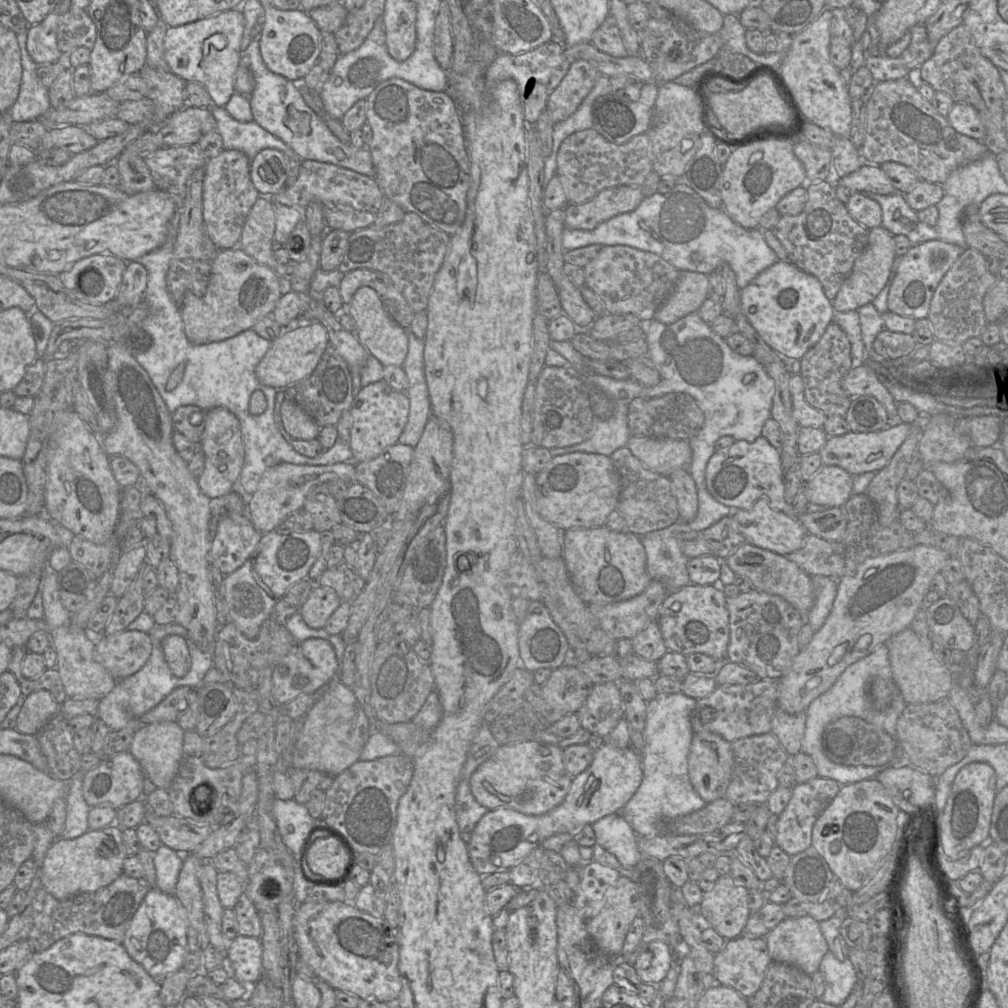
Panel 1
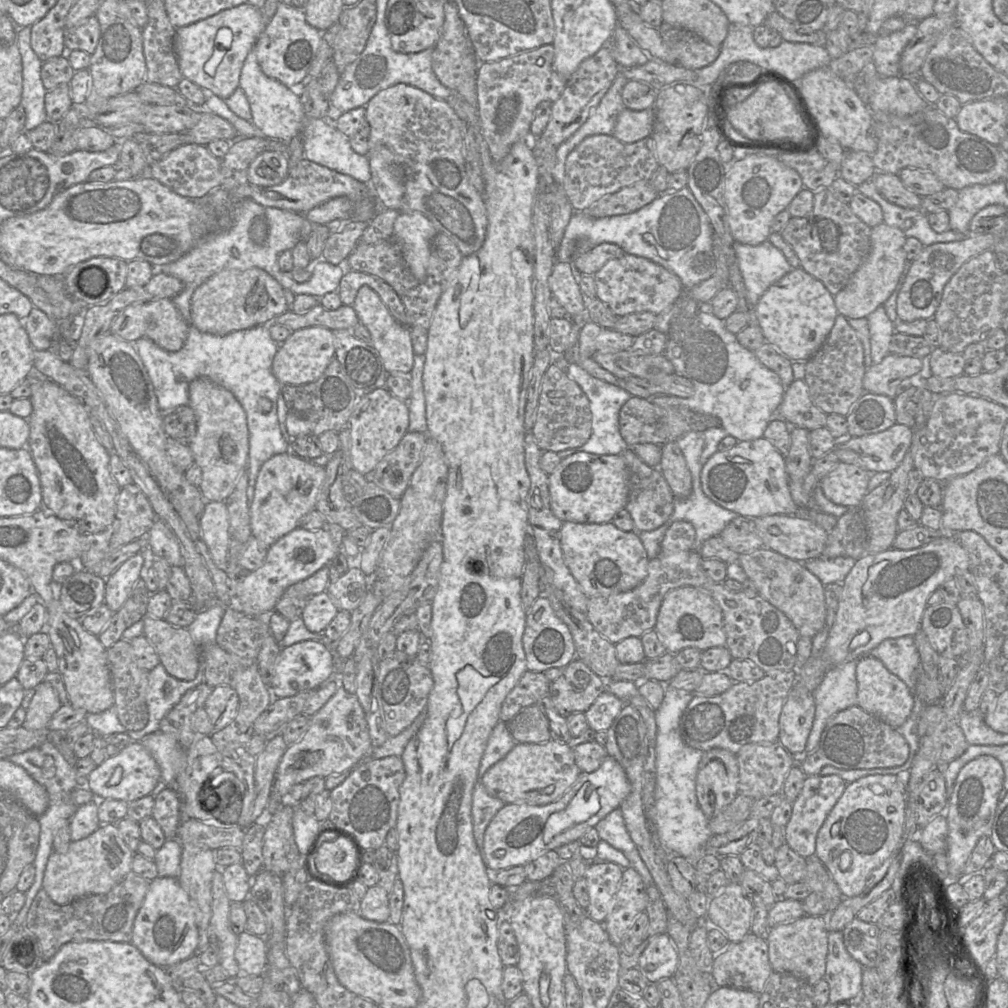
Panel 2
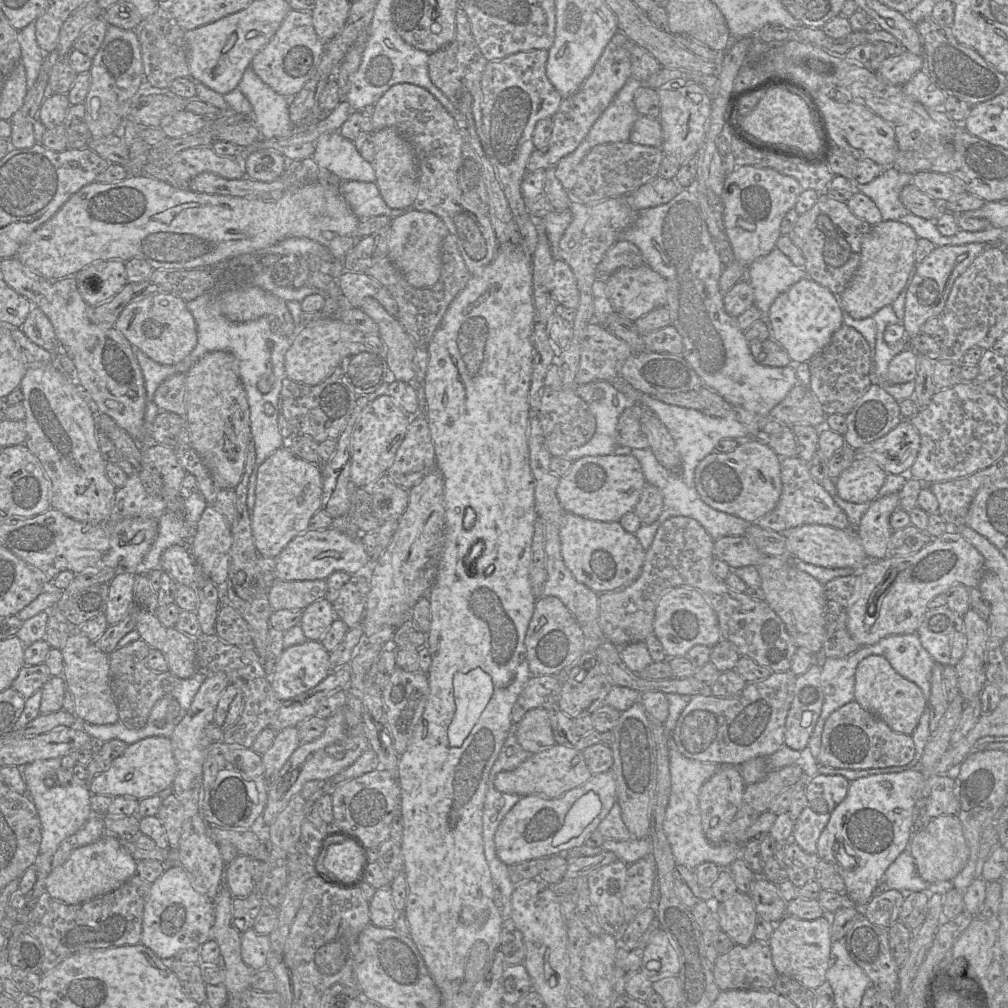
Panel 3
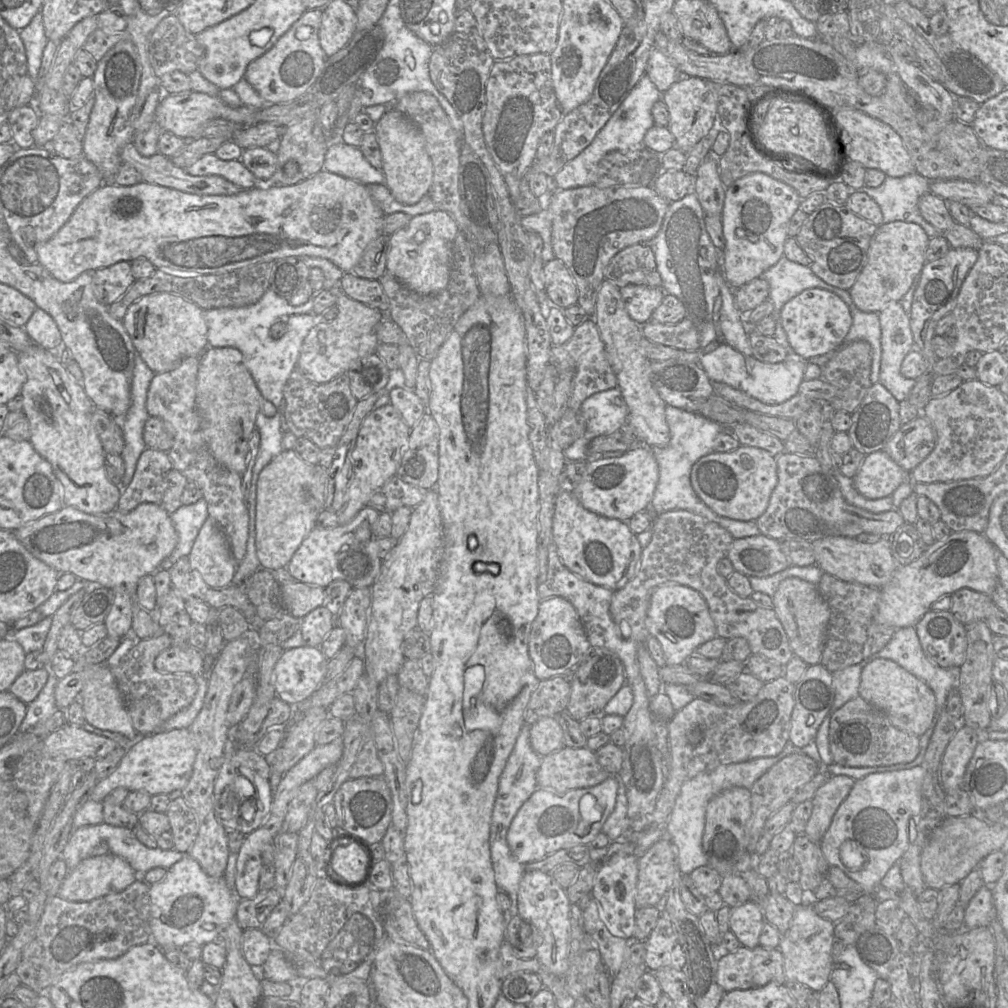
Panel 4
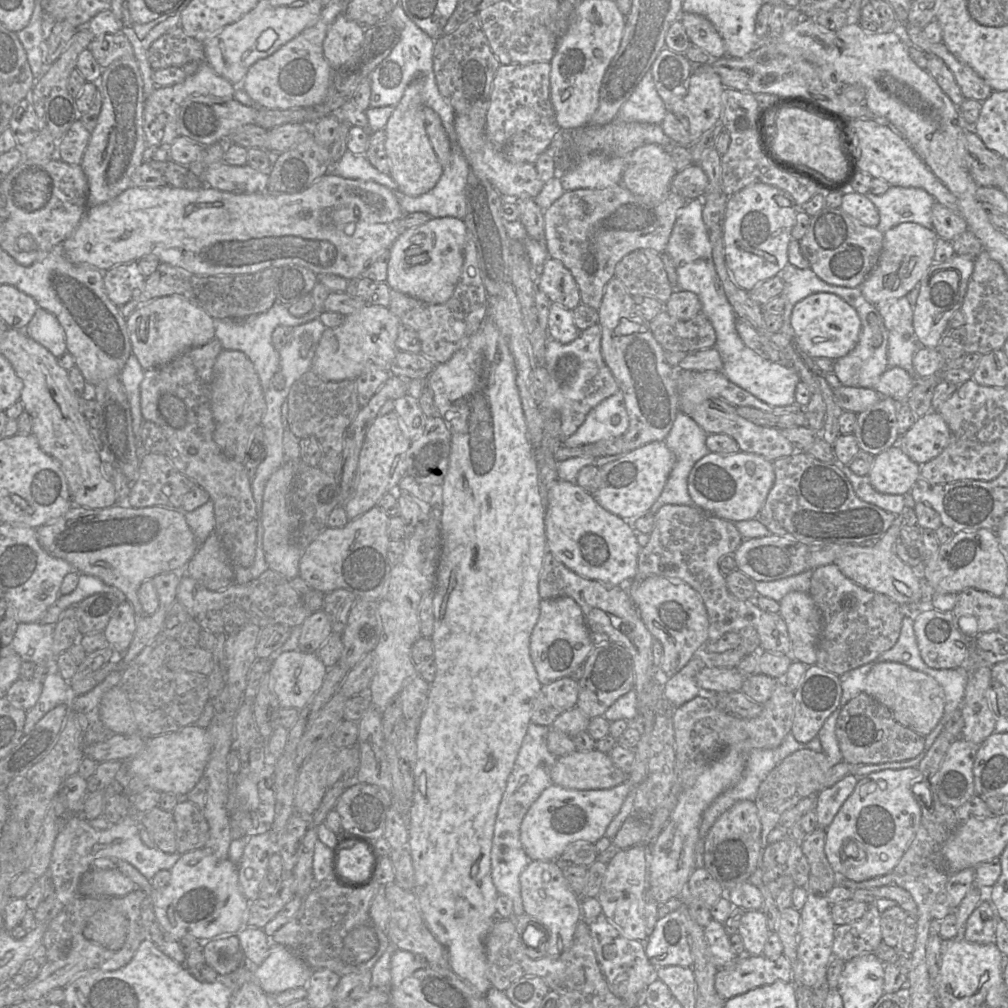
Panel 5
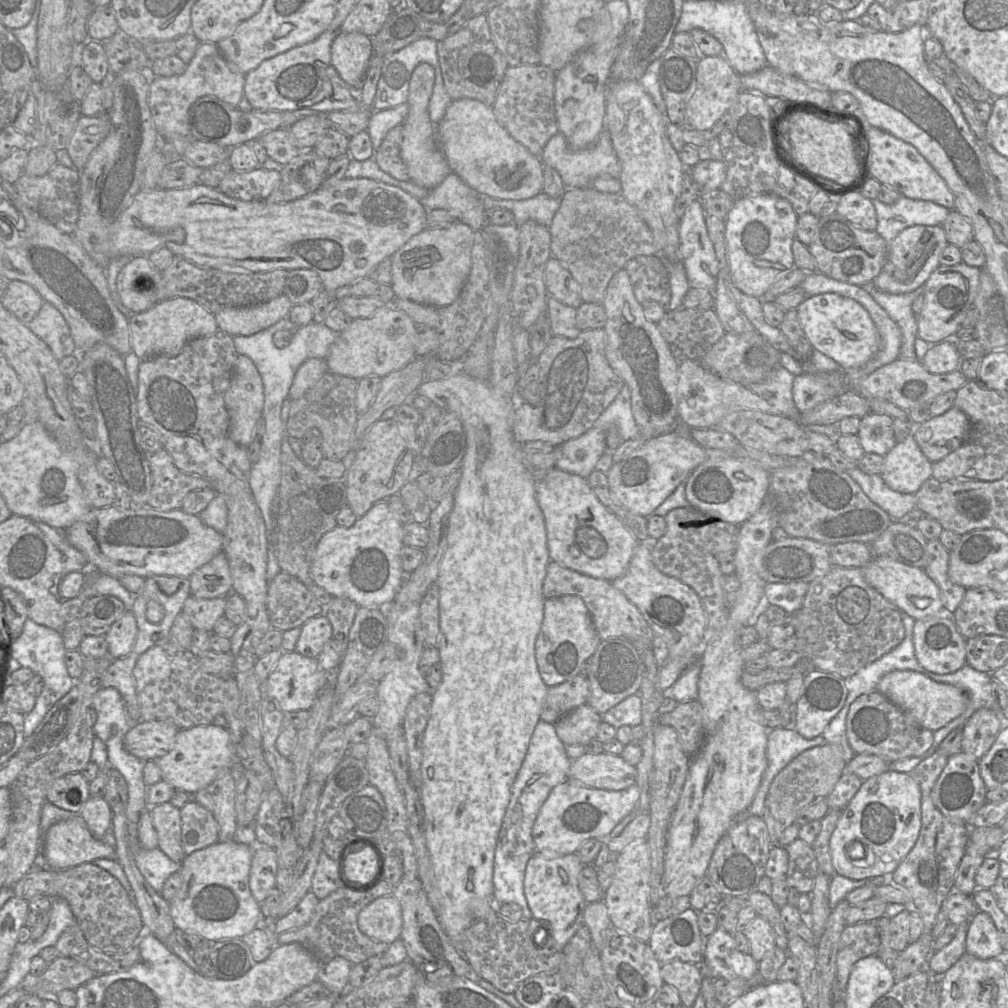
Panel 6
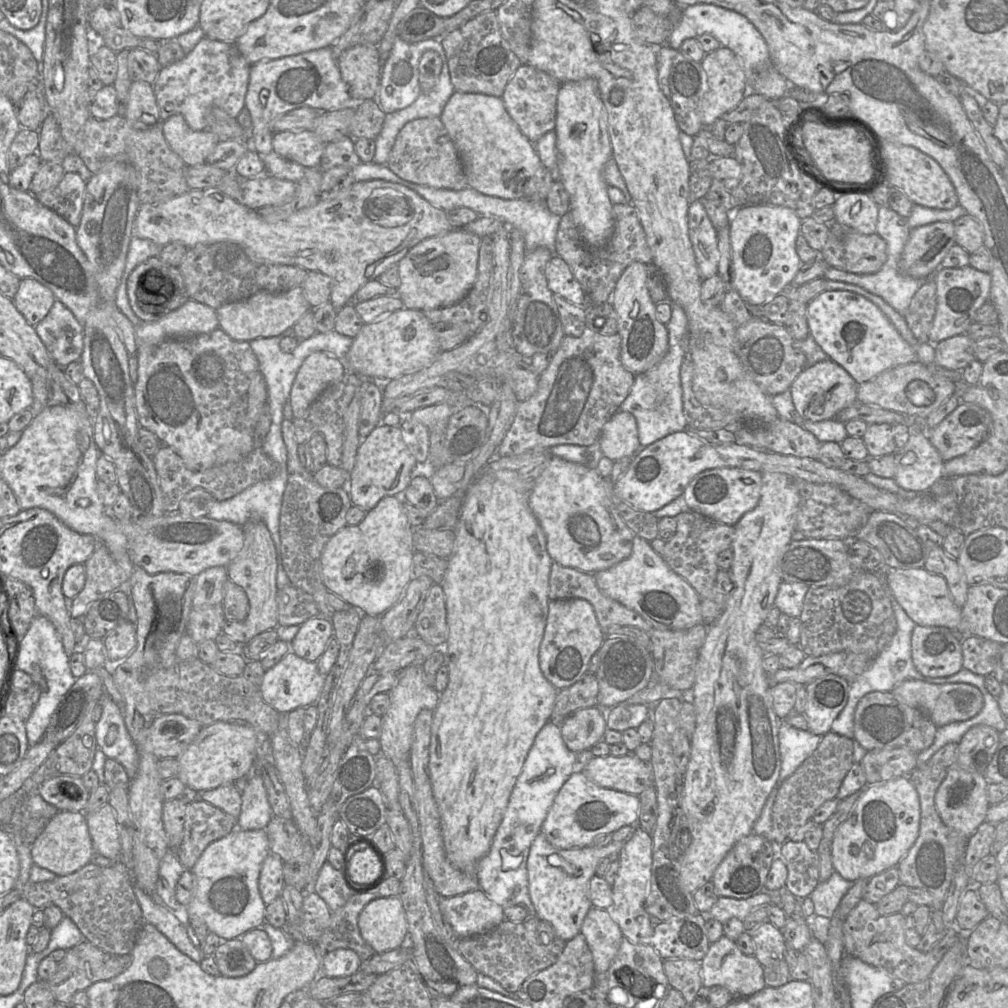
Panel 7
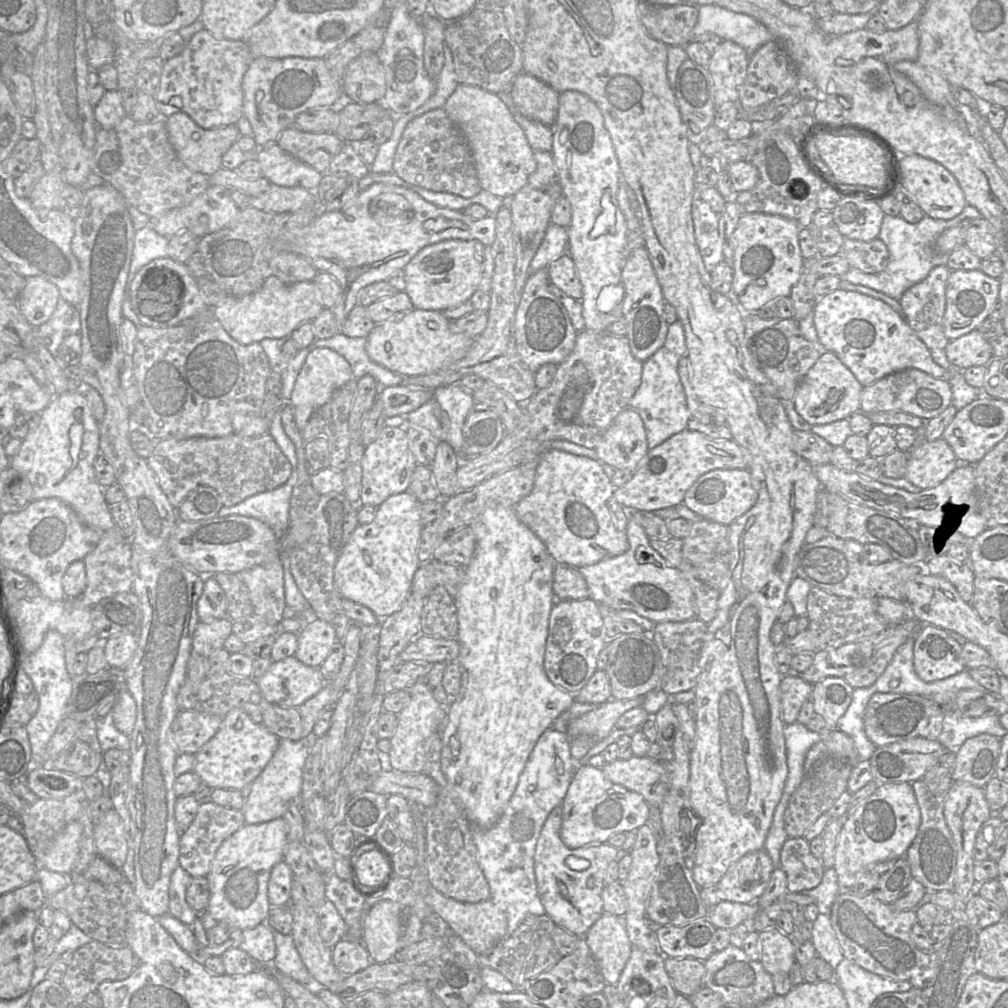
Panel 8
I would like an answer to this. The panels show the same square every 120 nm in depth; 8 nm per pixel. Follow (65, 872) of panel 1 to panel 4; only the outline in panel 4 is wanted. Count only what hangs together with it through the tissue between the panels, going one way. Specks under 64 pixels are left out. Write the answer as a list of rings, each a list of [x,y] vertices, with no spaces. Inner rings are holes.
[[[111,853],[81,861],[63,880],[57,896],[72,902],[87,902],[125,890],[135,880],[143,879],[123,858]]]

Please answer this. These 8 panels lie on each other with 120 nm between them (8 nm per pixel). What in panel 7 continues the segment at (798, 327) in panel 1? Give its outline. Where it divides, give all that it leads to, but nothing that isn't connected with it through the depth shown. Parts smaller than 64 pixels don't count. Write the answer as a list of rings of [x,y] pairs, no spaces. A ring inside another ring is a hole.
[[[824,290],[807,304],[806,317],[810,335],[858,384],[891,368],[919,361],[916,346],[902,338],[878,306],[857,293]]]

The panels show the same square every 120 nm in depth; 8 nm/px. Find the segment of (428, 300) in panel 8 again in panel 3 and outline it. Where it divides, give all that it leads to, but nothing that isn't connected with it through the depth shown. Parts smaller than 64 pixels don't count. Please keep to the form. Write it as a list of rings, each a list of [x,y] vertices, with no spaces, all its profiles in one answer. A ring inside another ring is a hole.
[[[410,210],[393,219],[389,225],[388,257],[414,288],[433,286],[440,277],[442,243],[449,234],[444,222],[428,211]]]

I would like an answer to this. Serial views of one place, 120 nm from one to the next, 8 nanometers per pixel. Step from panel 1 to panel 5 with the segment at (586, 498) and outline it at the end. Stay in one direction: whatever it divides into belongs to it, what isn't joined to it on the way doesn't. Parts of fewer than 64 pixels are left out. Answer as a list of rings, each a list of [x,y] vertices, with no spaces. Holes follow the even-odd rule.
[[[653,441],[636,448],[621,458],[598,468],[596,476],[596,491],[591,494],[597,503],[607,511],[627,520],[633,525],[633,520],[642,517],[658,499],[674,467],[676,458],[666,446],[665,441]]]

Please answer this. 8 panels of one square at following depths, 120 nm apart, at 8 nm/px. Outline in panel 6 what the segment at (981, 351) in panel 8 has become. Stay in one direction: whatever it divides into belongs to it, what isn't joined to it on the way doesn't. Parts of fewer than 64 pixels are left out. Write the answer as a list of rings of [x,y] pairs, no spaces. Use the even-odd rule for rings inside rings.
[[[943,340],[931,346],[921,362],[927,371],[944,374],[957,370],[962,360],[954,341]]]

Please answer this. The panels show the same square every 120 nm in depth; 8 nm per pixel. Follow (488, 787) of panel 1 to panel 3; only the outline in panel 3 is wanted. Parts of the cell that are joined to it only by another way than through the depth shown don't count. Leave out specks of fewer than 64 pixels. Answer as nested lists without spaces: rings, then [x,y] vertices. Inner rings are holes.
[[[555,744],[552,747],[531,754],[524,762],[511,771],[499,772],[494,778],[495,788],[503,793],[537,795],[543,798],[558,798],[565,792],[589,780],[592,773],[588,769],[582,752],[573,747]]]

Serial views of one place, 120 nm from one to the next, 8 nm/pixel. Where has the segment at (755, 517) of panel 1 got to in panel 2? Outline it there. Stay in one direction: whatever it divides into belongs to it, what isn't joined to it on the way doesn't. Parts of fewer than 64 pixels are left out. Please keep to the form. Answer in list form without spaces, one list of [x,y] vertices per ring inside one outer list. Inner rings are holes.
[[[781,514],[753,519],[763,541],[763,548],[790,559],[799,562],[816,559],[825,548],[828,532],[811,520]]]

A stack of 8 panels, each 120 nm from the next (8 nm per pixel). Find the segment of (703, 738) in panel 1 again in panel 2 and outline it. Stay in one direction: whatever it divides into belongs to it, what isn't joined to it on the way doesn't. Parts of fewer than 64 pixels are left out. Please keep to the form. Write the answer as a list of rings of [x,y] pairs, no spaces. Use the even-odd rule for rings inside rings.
[[[721,748],[703,752],[696,776],[696,797],[708,819],[736,798],[738,782],[739,766],[735,754]]]

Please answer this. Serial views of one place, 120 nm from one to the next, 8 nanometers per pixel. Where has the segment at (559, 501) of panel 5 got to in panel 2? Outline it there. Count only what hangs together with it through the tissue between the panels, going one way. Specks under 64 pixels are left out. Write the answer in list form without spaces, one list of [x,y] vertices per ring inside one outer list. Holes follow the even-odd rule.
[[[563,522],[561,549],[564,563],[590,598],[632,590],[639,586],[648,574],[649,558],[638,533],[620,530],[612,522],[602,524]]]

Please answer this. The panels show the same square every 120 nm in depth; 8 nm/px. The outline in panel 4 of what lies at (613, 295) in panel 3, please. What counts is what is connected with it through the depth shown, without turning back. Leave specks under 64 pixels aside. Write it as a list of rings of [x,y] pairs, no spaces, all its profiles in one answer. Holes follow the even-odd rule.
[[[628,284],[620,288],[620,294],[630,317],[638,324],[645,324],[667,293],[662,287]]]

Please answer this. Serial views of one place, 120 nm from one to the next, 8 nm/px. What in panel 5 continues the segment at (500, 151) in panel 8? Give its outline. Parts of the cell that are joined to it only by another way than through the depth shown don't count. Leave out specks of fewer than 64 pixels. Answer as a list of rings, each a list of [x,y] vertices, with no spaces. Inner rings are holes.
[[[456,115],[454,128],[470,169],[482,172],[502,196],[535,198],[541,192],[545,183],[538,176],[535,164],[513,163],[505,159],[488,140],[485,130],[478,129],[466,115]]]

